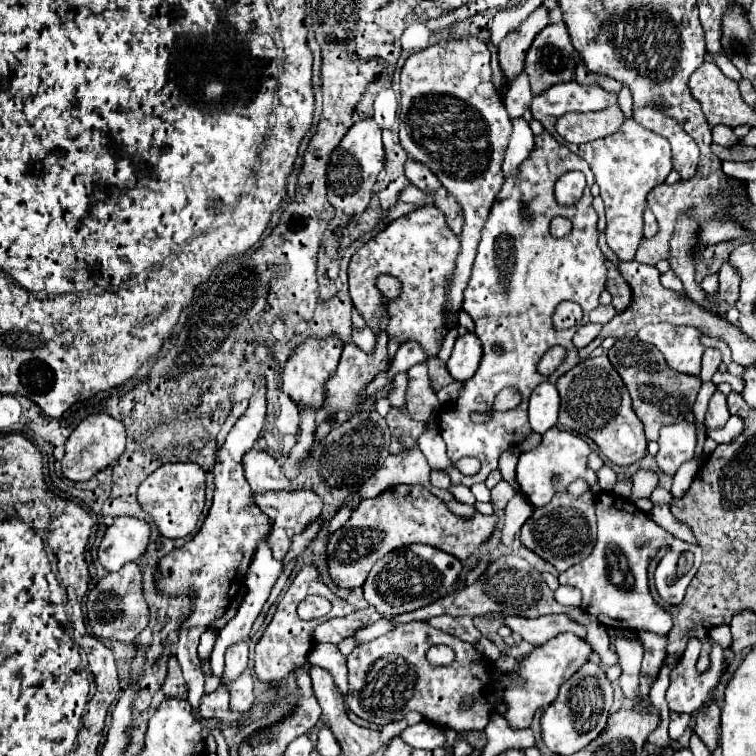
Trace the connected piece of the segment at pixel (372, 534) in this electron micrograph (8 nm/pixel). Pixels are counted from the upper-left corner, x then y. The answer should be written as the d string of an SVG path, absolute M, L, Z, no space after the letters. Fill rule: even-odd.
M395 485L373 499L363 499L349 521L337 529L327 543L327 571L339 589L361 587L377 559L405 543L427 543L457 559L467 559L479 551L497 523L495 515L475 511L471 519L459 517L447 505L421 485Z

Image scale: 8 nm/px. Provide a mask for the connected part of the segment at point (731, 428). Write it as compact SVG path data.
M731 417L731 419L729 419L723 427L719 427L719 429L707 428L707 436L715 439L717 443L729 443L729 441L733 441L733 439L741 433L741 429L743 429L741 419Z

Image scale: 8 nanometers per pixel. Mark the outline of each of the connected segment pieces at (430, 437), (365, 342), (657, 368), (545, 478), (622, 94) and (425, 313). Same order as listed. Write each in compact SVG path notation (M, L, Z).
M427 429L419 437L419 447L431 469L445 469L451 465L451 459L447 457L447 451L445 451L445 441L441 439L437 429L433 429L433 431Z
M353 327L353 331L351 331L353 343L357 343L363 351L371 351L371 349L373 349L373 337L369 339L369 337L367 337L367 331L371 331L371 329L369 329L369 327L361 327L361 329L355 329L355 327Z
M621 337L615 347L609 349L607 357L627 385L633 399L633 411L641 419L649 441L659 439L659 429L663 425L683 421L691 411L701 387L701 379L665 367L665 359L661 359L661 353L649 347L649 343L641 343L637 337Z
M551 427L549 431L543 433L543 439L537 447L533 447L531 451L525 451L519 455L519 465L517 465L517 481L519 481L519 489L521 495L535 507L543 507L547 505L553 495L557 491L563 491L573 479L583 477L589 485L591 491L599 491L599 483L597 483L597 475L587 467L587 455L591 453L589 445L585 439L563 431L559 427Z
M623 87L623 89L619 91L619 107L621 107L621 111L623 111L625 115L629 115L629 117L631 117L633 99L631 99L631 91L629 91L627 87Z
M433 203L393 221L377 237L367 241L349 261L349 293L373 333L377 335L377 315L381 315L381 299L385 299L375 287L375 279L379 273L391 273L401 281L403 293L399 299L385 299L391 319L389 337L397 337L399 343L417 339L429 357L437 355L445 317L445 287L459 249L459 237L449 229L445 215Z

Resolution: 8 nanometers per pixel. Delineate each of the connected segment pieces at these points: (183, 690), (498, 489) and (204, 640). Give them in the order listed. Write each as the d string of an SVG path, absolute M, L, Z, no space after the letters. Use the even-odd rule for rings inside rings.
M175 655L169 657L169 671L167 671L167 679L165 679L165 685L163 685L163 693L169 697L177 697L177 699L187 699L187 685L185 685L185 679L181 675L181 667L175 659Z
M499 481L493 489L491 489L491 503L499 509L505 509L505 505L509 503L509 499L515 495L513 487L505 481Z
M205 631L205 635L201 637L201 643L199 643L199 659L203 663L209 661L211 651L213 651L213 645L215 645L215 639L217 639L217 633L215 631Z

